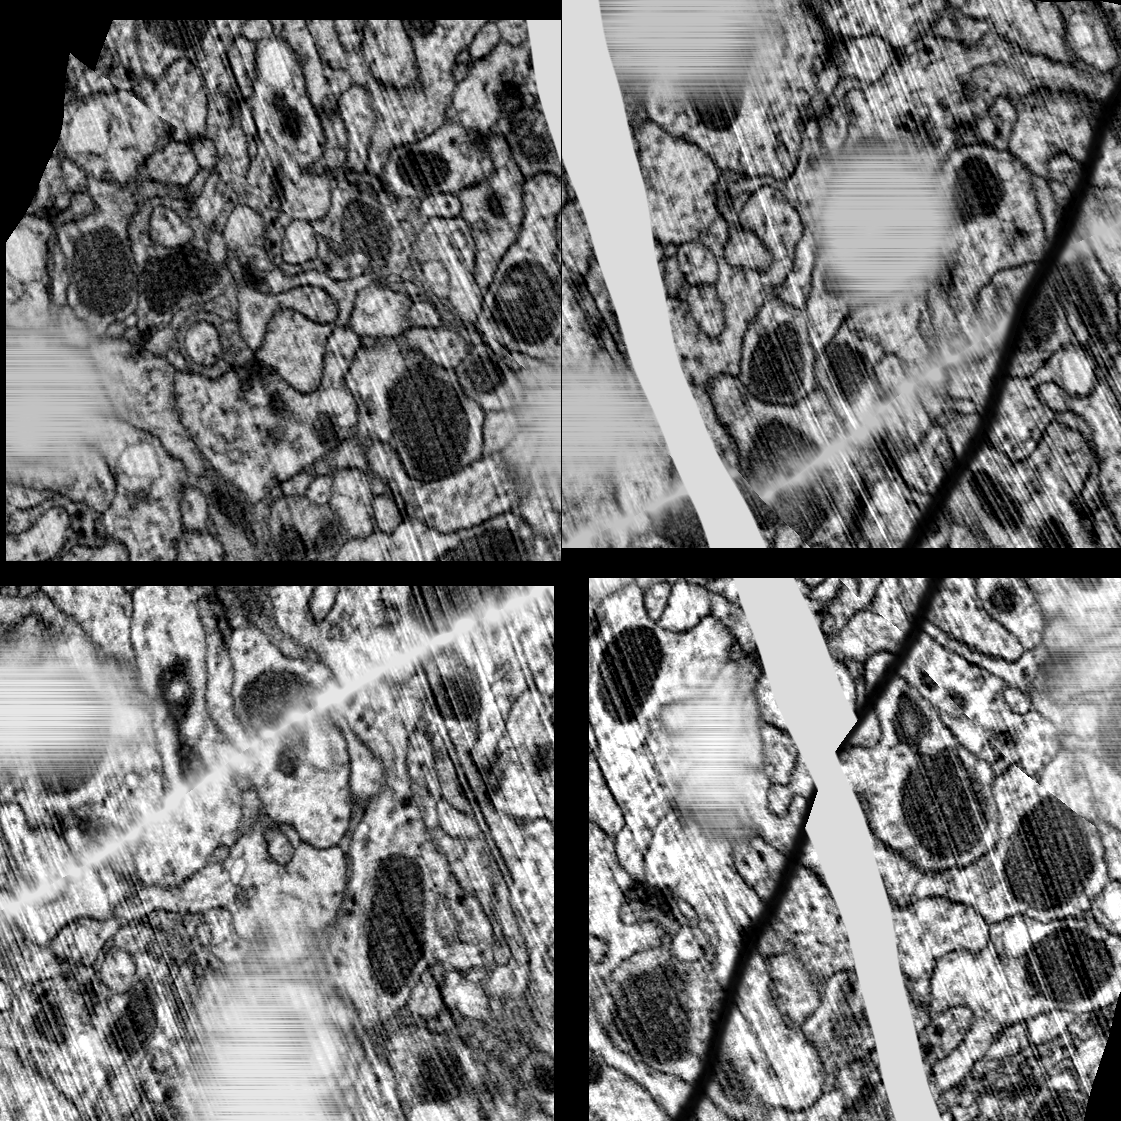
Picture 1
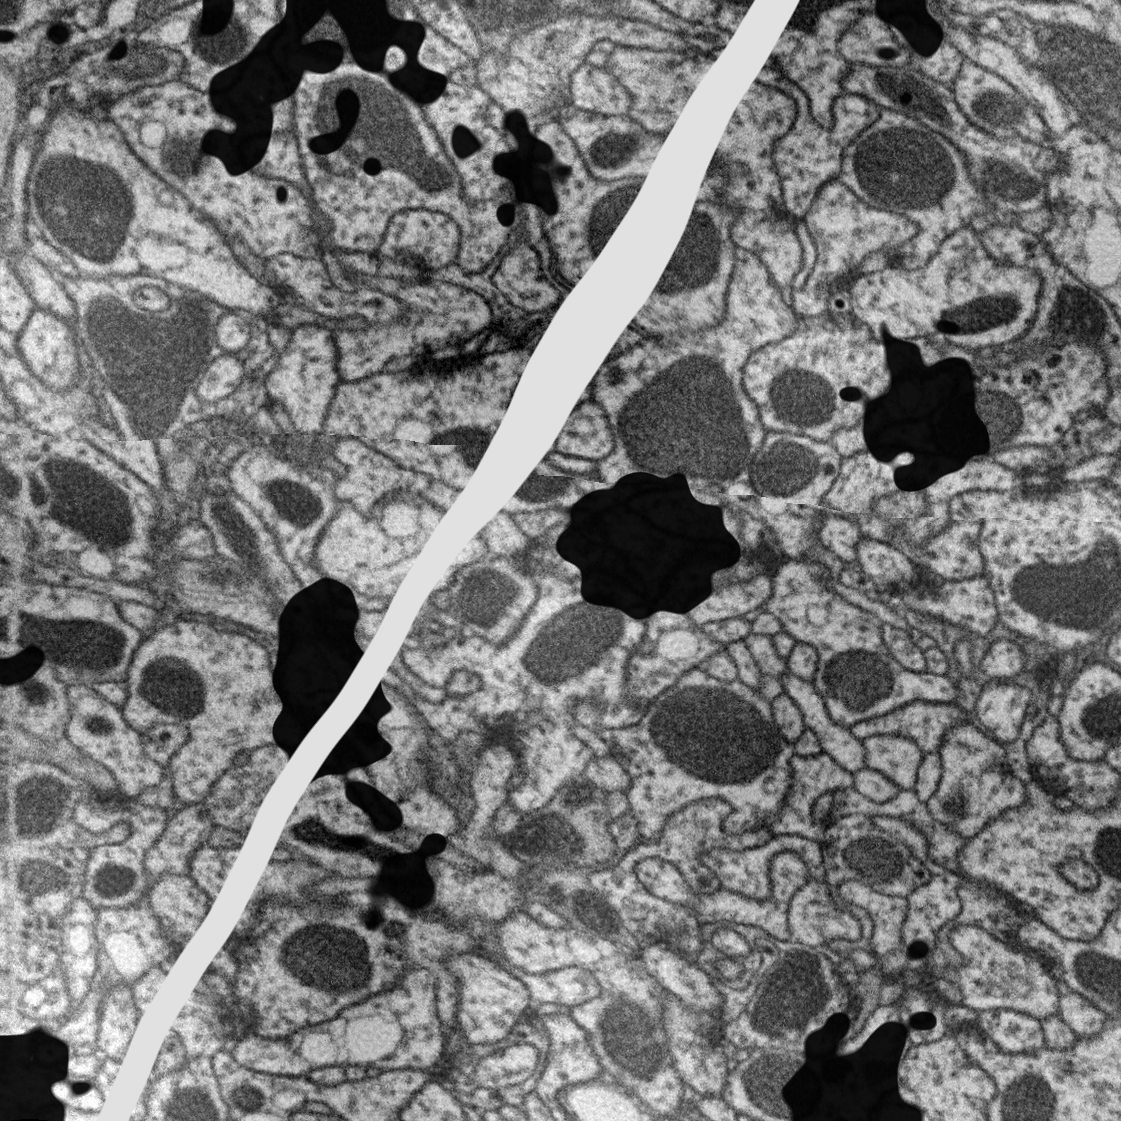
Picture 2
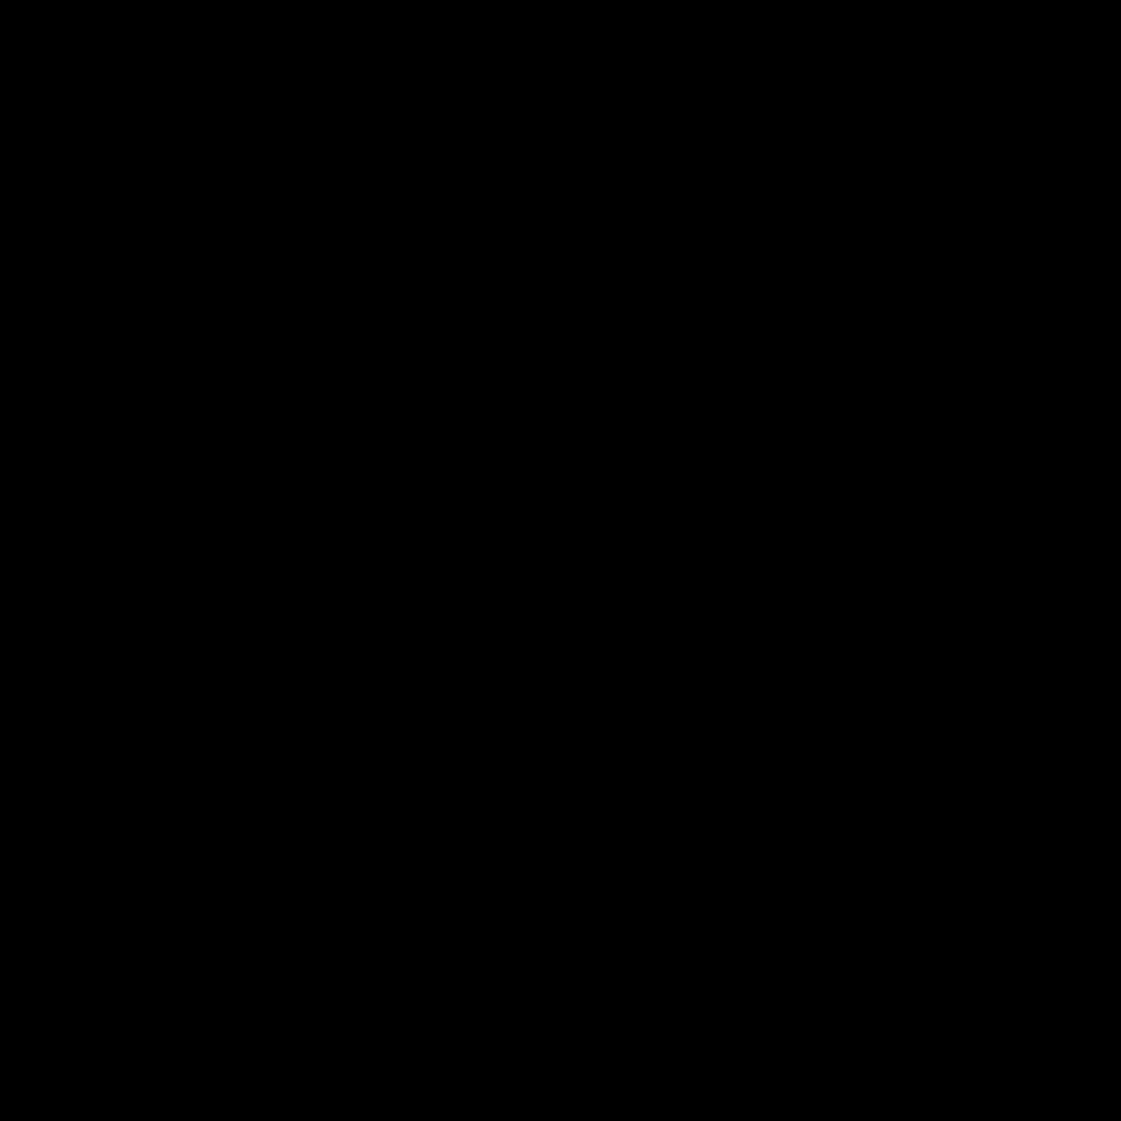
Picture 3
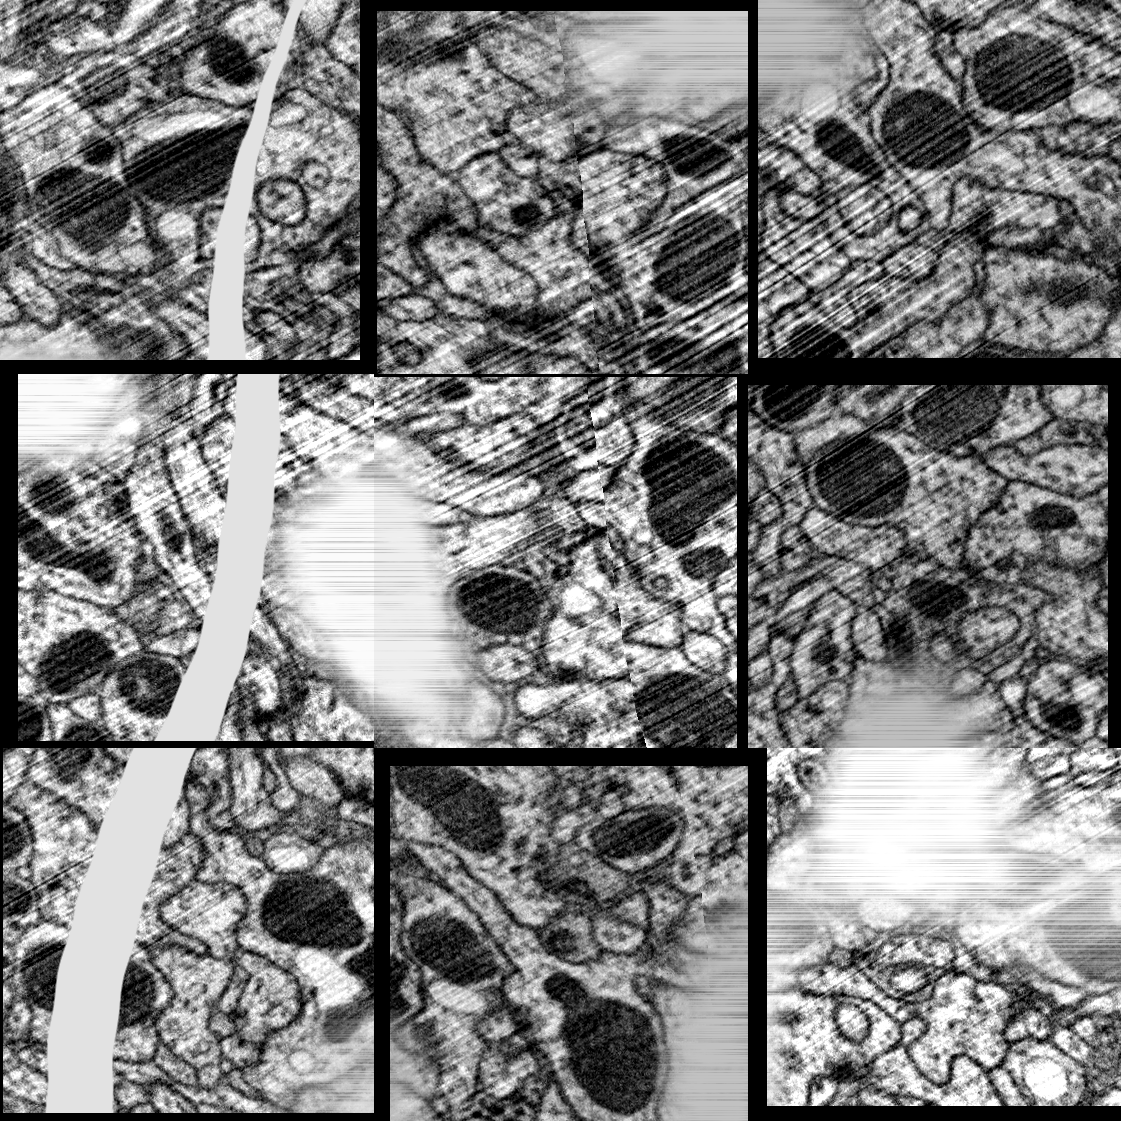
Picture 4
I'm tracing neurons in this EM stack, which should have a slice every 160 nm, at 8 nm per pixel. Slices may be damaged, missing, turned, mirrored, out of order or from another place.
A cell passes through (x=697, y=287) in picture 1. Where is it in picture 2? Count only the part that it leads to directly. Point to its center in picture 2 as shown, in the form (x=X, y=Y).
(x=841, y=536)

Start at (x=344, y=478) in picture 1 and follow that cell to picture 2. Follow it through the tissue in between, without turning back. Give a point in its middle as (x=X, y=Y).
(x=608, y=774)

